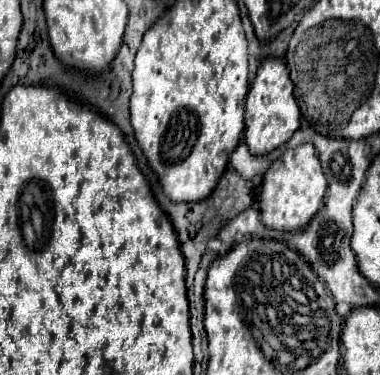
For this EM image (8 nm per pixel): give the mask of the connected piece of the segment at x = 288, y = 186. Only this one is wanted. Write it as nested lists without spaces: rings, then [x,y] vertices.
[[[310,143],[298,145],[276,159],[264,175],[260,187],[260,219],[268,229],[278,231],[302,231],[324,203],[328,181],[322,173],[316,151]]]

